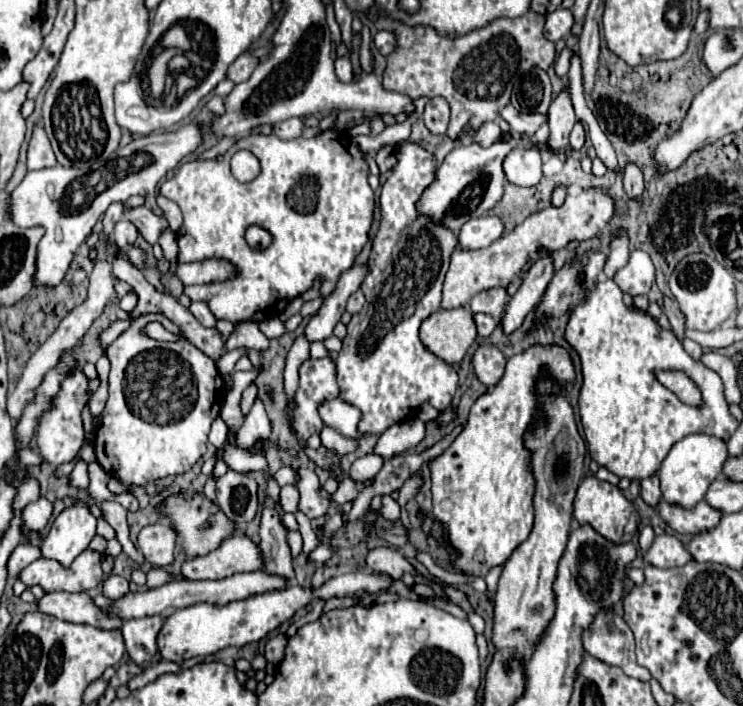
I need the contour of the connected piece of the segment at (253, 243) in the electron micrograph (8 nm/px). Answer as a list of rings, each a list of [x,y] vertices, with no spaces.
[[[251,226],[247,230],[245,238],[247,238],[247,242],[249,242],[249,246],[253,250],[263,250],[263,248],[267,248],[271,244],[271,234],[267,230],[259,228],[259,226]]]

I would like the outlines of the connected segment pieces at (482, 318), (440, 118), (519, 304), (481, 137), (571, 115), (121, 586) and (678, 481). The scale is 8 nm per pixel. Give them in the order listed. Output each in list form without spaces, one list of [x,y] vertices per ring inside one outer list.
[[[475,314],[473,318],[475,318],[475,324],[477,324],[477,334],[479,334],[481,338],[487,338],[487,336],[493,334],[497,322],[495,322],[489,314]]]
[[[443,98],[429,100],[425,104],[423,120],[425,120],[425,126],[429,128],[431,134],[445,136],[447,134],[447,124],[449,124],[449,104]]]
[[[539,254],[535,264],[525,274],[523,284],[519,286],[519,290],[511,296],[511,300],[505,306],[505,312],[501,318],[501,328],[507,336],[511,332],[515,332],[517,328],[521,328],[525,316],[533,310],[535,304],[541,302],[551,278],[553,278],[551,258],[545,254]]]
[[[485,122],[469,138],[471,138],[471,142],[479,142],[481,146],[493,146],[495,142],[501,142],[503,140],[503,134],[505,132],[499,128],[497,122]]]
[[[567,84],[559,92],[559,96],[553,98],[547,118],[549,118],[549,128],[551,128],[551,134],[549,134],[551,150],[553,152],[565,152],[565,148],[569,144],[569,134],[577,122]]]
[[[109,576],[103,582],[103,594],[107,596],[123,596],[129,592],[129,582],[123,576]]]
[[[691,434],[671,448],[667,458],[663,460],[659,468],[659,480],[661,480],[661,492],[663,500],[681,504],[685,508],[693,508],[699,500],[703,500],[709,484],[721,474],[721,468],[727,460],[727,444],[721,438],[709,436],[709,434]]]

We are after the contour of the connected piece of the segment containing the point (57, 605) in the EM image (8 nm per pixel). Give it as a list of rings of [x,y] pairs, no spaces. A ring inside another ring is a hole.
[[[53,592],[45,594],[39,602],[39,610],[51,614],[59,620],[75,622],[75,624],[91,624],[97,628],[121,628],[119,618],[109,618],[101,608],[97,608],[87,592],[71,594],[71,592]]]

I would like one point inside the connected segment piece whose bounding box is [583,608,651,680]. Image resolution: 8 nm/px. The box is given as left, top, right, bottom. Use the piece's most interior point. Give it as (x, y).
(609, 639)

